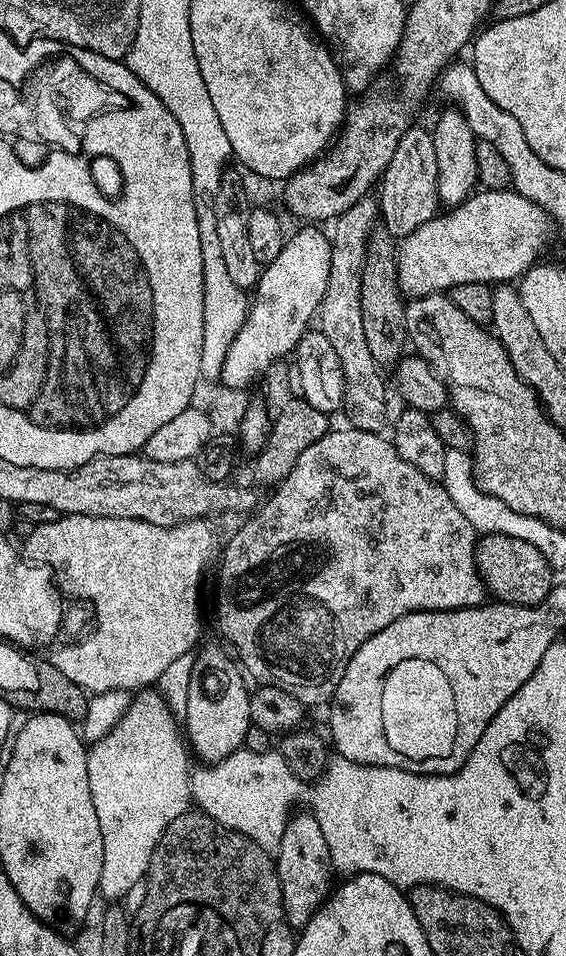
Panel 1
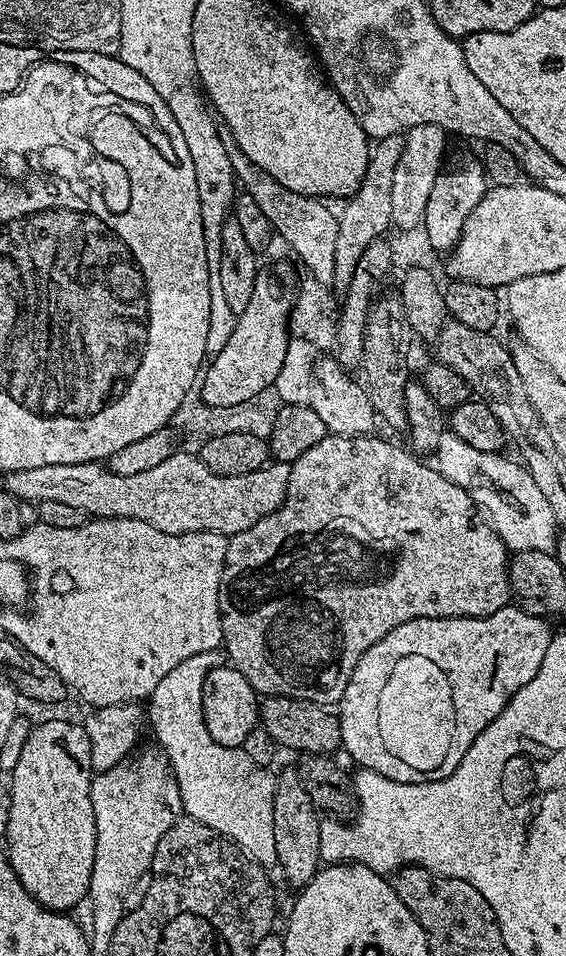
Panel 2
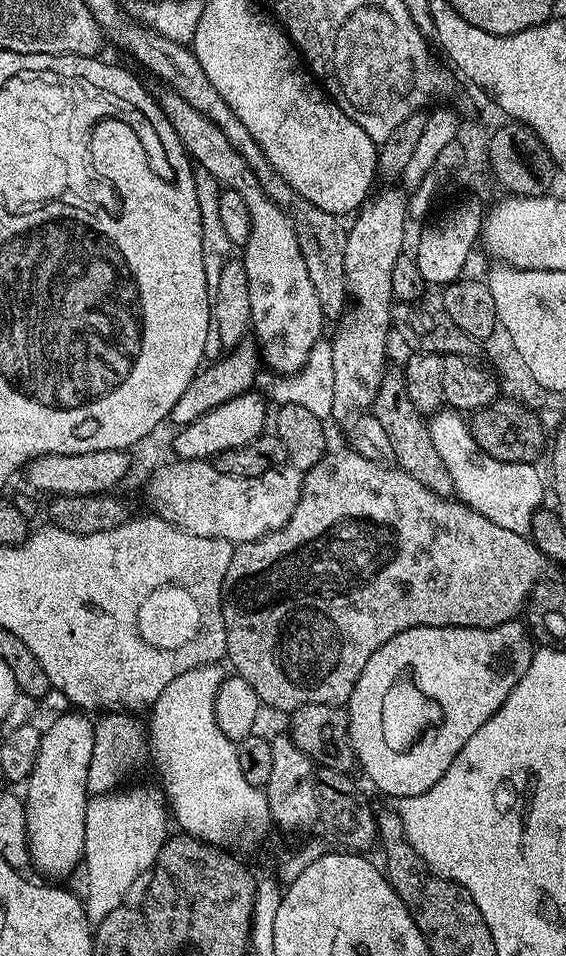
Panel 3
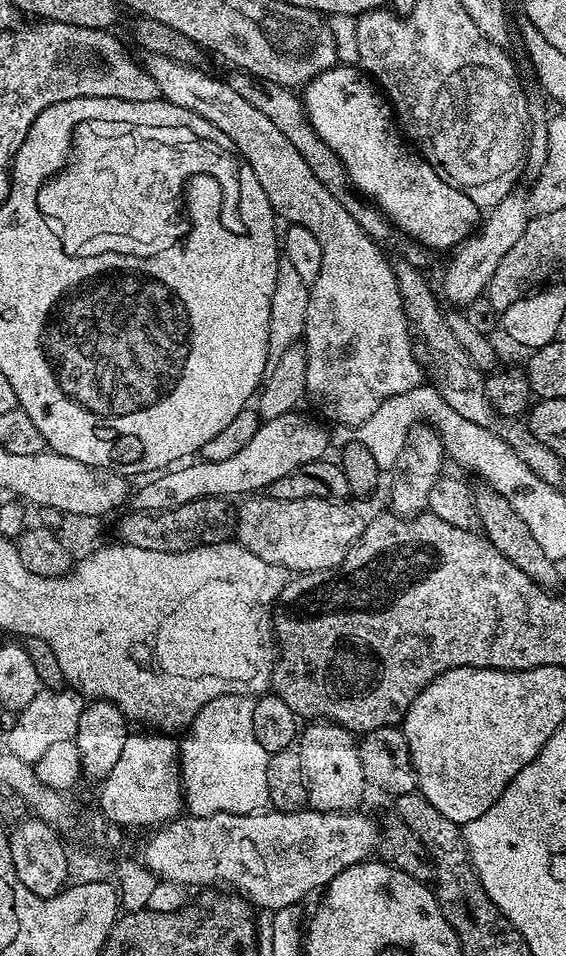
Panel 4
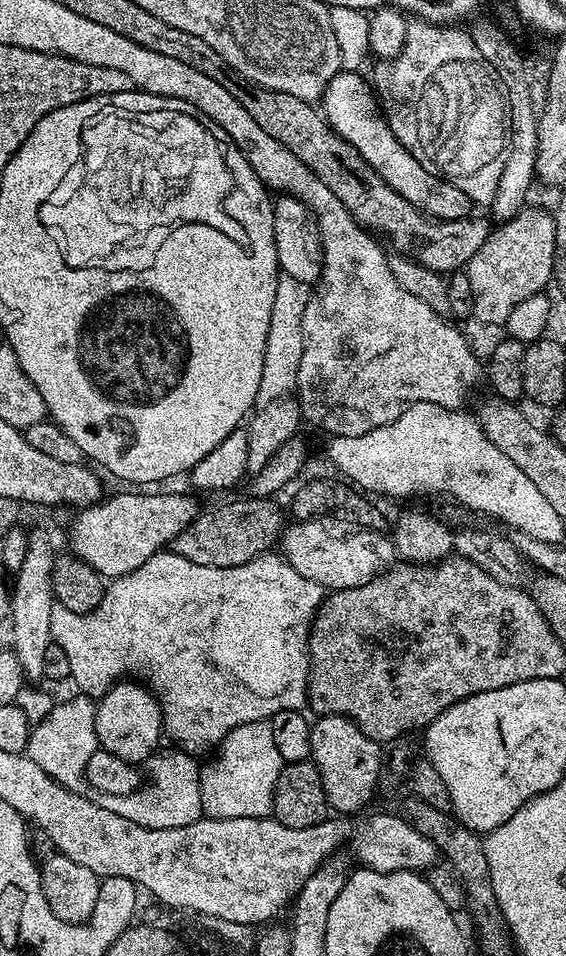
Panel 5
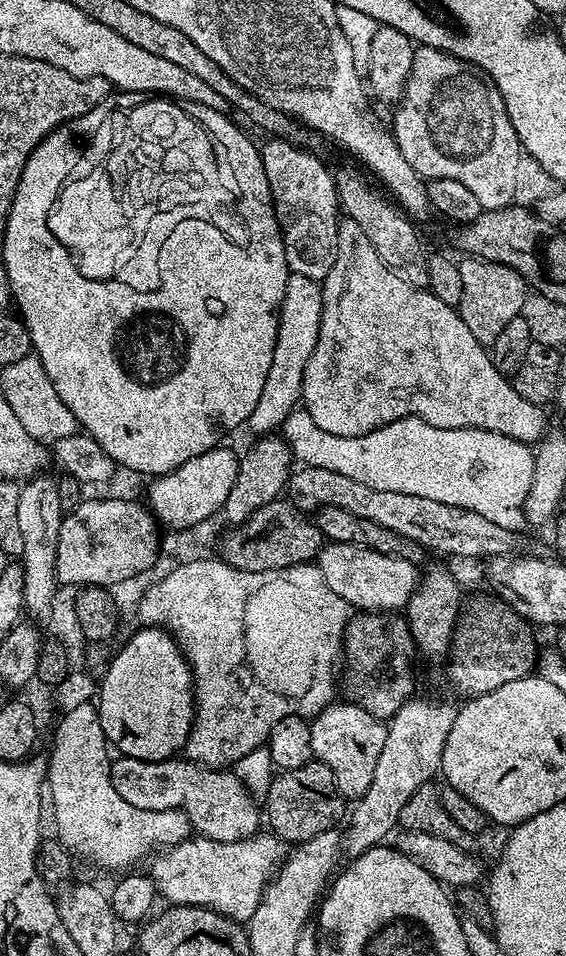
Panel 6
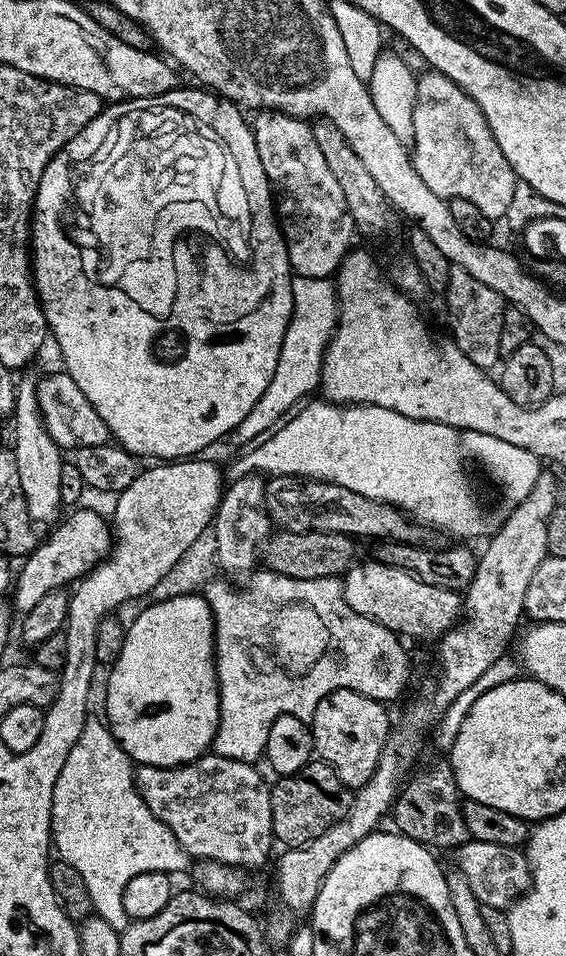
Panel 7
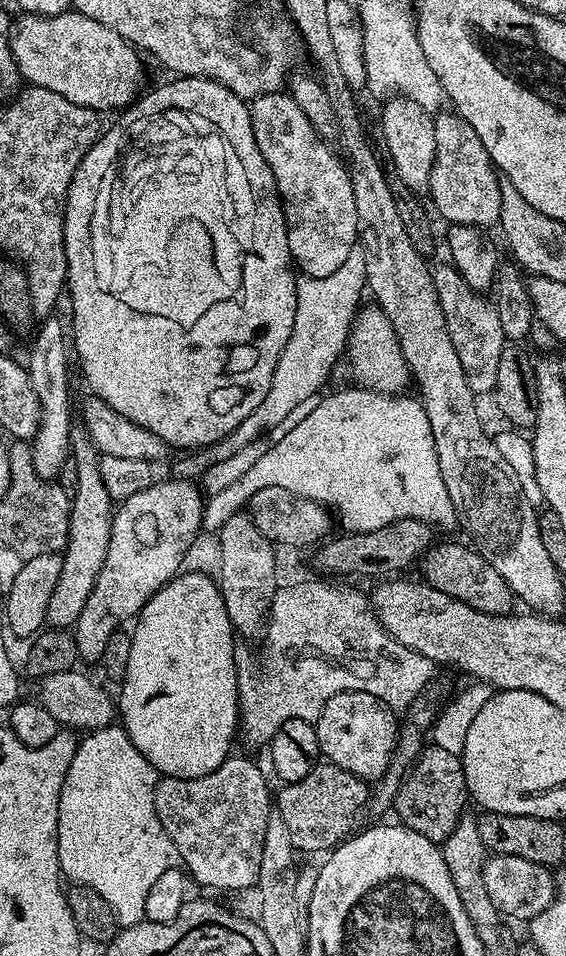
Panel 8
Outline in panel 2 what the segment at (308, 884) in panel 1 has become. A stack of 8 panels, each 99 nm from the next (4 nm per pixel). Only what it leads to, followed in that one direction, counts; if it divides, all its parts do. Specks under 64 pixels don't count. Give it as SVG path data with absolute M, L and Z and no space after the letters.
M295 771L279 773L274 790L274 850L275 863L280 864L284 876L295 886L308 884L316 877L322 864L321 813L314 806L306 786L302 786Z

